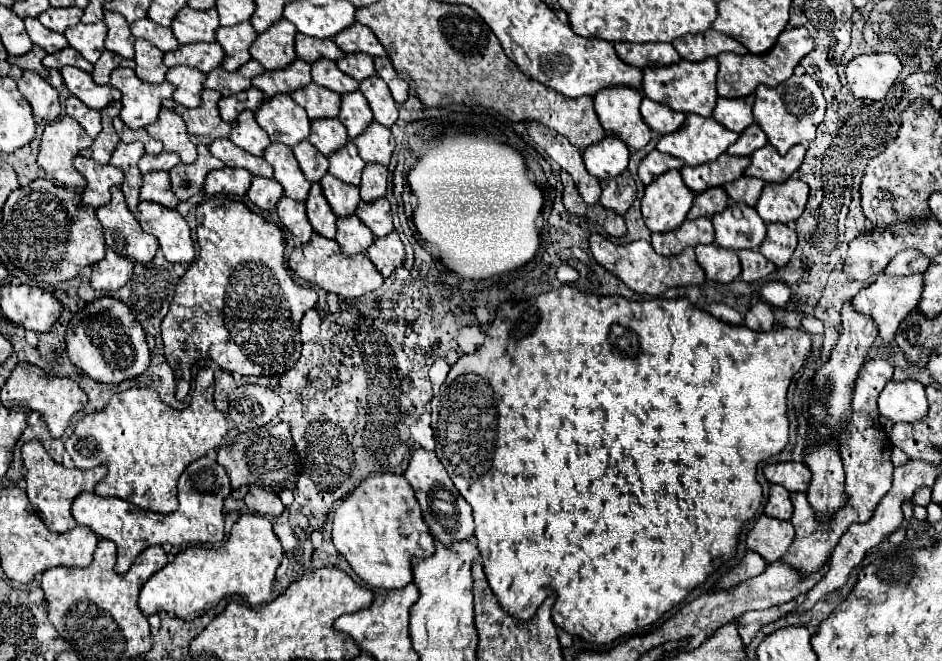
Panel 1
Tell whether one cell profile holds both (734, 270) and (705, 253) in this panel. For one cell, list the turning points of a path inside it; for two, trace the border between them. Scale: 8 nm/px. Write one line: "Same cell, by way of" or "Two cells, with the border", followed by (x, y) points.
Same cell, by way of (722, 262)

